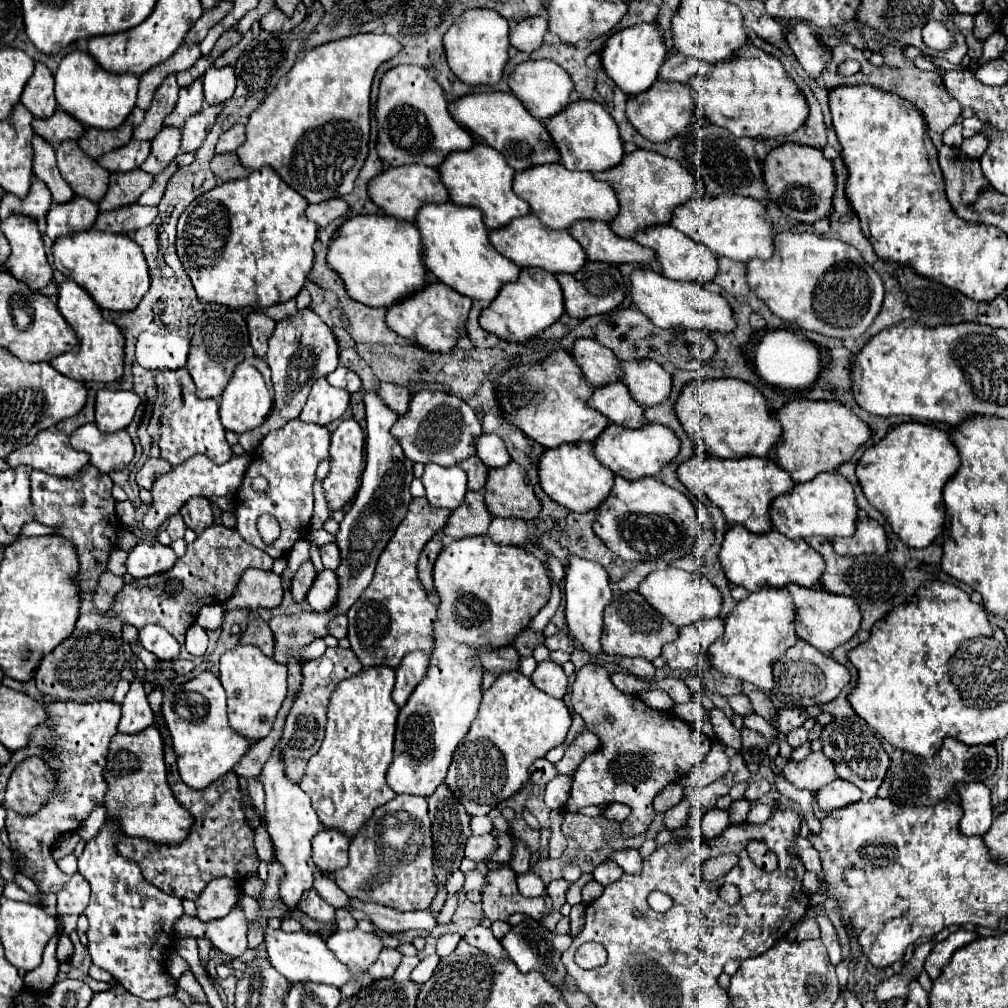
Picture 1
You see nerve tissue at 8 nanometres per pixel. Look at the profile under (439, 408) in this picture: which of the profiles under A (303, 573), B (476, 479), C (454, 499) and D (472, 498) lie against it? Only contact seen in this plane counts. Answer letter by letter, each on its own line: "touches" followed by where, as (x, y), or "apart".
A: apart
B: touches (466, 458)
C: touches (440, 464)
D: apart

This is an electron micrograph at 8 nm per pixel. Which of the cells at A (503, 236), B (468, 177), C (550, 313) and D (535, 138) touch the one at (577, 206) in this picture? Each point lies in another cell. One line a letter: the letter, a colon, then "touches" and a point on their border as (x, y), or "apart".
A: touches (544, 224)
B: touches (517, 194)
C: apart
D: touches (538, 165)

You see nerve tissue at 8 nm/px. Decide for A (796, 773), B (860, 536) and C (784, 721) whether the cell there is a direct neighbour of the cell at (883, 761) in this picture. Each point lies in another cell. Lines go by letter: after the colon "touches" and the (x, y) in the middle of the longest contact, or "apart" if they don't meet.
A: touches (831, 762)
B: apart
C: apart

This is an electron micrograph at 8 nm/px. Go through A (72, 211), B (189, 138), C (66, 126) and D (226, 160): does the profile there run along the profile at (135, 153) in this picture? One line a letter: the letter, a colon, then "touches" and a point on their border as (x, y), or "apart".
A: apart
B: apart
C: apart
D: apart

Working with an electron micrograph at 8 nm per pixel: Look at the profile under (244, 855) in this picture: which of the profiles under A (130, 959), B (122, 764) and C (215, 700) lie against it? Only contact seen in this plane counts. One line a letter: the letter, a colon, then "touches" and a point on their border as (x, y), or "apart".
A: touches (141, 871)
B: touches (177, 802)
C: touches (183, 781)

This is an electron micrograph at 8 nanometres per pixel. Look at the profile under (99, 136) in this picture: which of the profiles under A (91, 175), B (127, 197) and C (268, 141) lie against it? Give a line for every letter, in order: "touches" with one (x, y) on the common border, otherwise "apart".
A: touches (84, 152)
B: apart
C: apart

